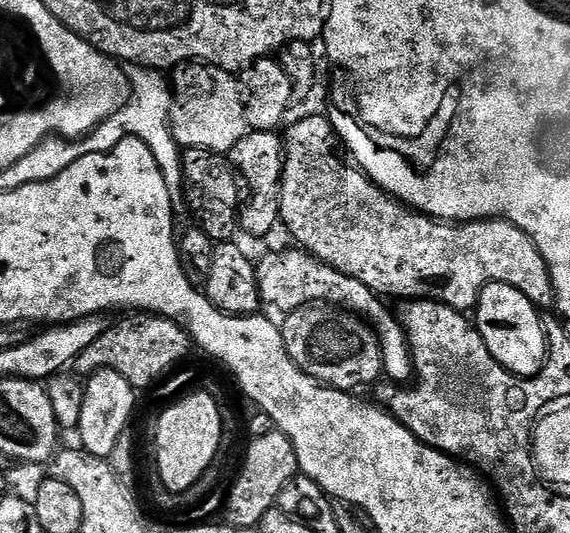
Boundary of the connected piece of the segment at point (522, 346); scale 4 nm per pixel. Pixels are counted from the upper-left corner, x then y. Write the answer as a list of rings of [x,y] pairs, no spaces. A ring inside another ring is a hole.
[[[494,281],[481,291],[473,310],[473,324],[479,330],[489,355],[517,377],[536,377],[547,364],[549,344],[547,329],[543,326],[540,306],[535,305],[517,287]]]

